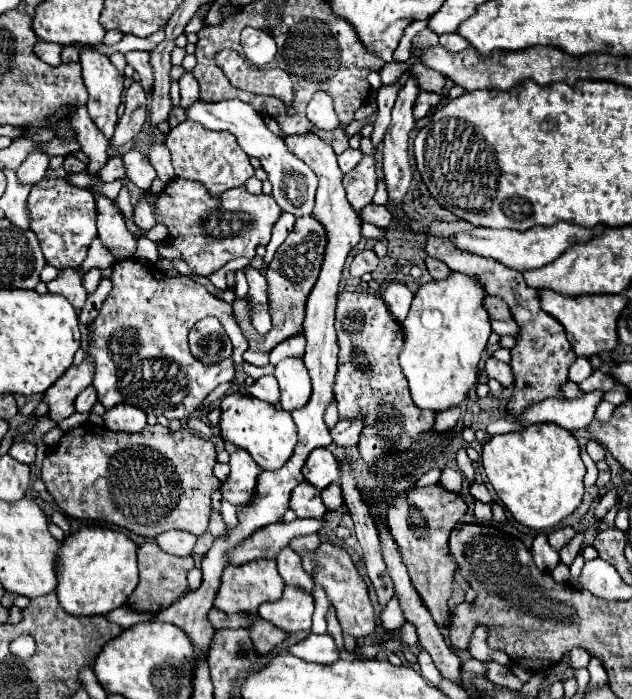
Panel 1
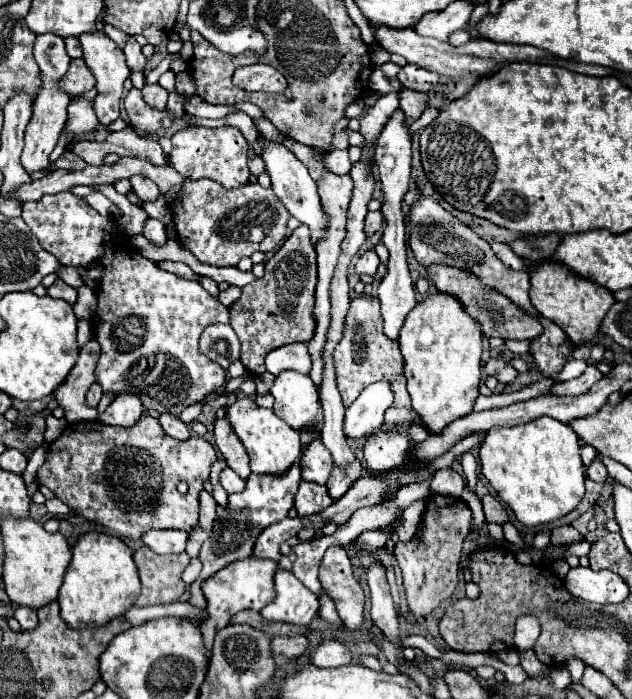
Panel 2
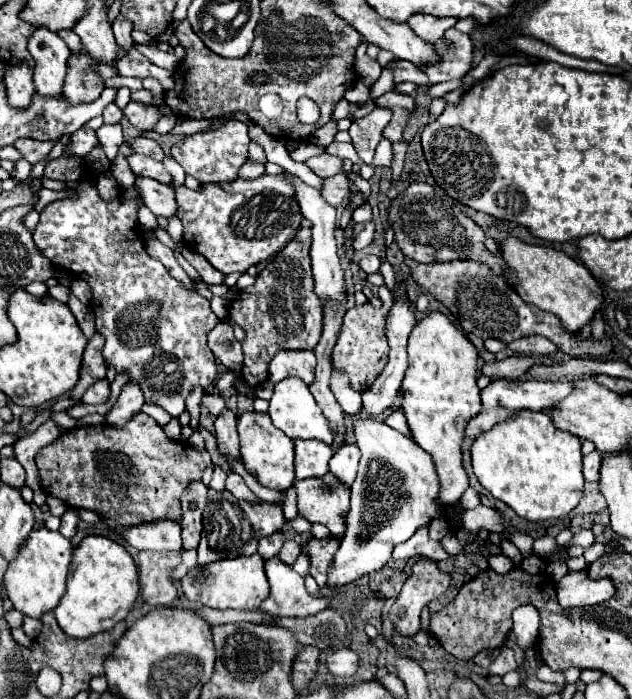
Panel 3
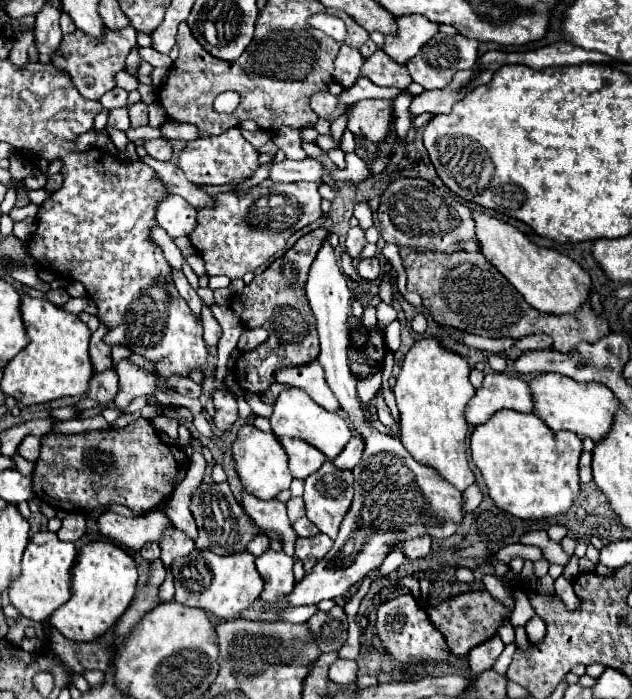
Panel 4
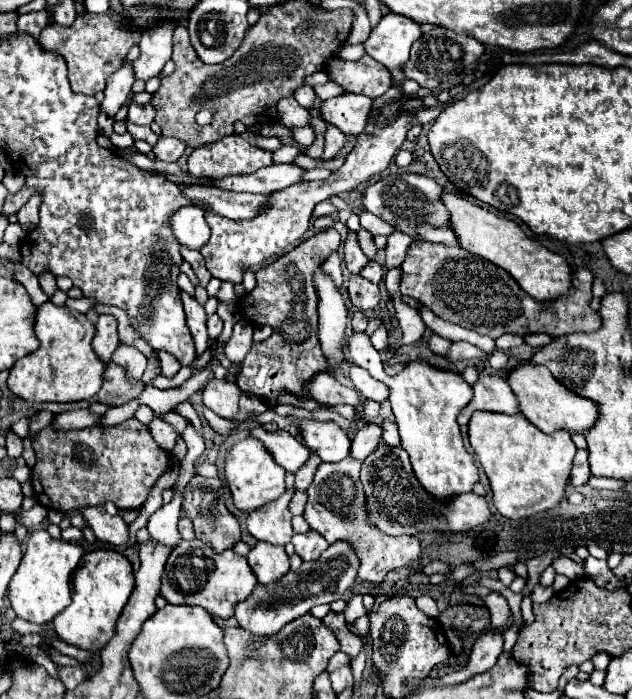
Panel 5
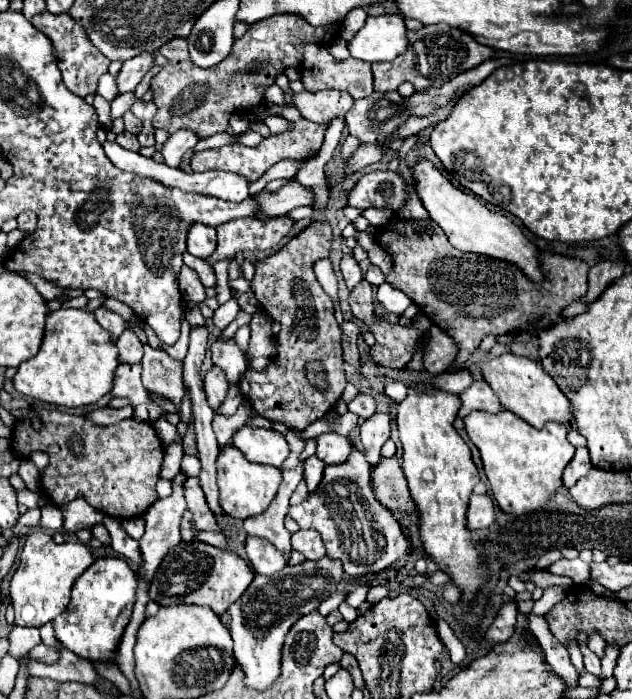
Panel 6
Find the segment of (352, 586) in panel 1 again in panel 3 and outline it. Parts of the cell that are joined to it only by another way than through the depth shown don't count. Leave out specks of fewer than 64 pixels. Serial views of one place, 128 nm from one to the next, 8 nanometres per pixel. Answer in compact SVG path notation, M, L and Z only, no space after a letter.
M310 538L304 546L302 552L310 558L310 574L314 576L314 580L318 584L324 584L326 580L326 572L328 572L328 564L332 564L332 556L336 554L338 548L338 540L336 538Z

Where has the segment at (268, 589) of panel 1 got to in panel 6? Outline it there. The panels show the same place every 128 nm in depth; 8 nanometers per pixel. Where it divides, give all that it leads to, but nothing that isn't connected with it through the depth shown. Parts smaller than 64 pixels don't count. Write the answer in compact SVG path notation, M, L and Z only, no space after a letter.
M196 540L180 542L176 548L170 548L170 552L162 558L158 570L154 572L150 584L150 600L154 600L160 606L184 602L204 604L220 616L240 598L240 594L248 588L252 578L254 572L248 566L248 562L238 558L234 552L220 550Z

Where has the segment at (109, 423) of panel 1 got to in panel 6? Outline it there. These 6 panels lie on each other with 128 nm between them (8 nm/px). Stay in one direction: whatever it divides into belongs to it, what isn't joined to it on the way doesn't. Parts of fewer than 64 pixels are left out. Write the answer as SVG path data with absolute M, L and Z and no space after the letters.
M122 332L116 338L116 348L120 352L120 362L136 364L142 360L142 344L134 332Z

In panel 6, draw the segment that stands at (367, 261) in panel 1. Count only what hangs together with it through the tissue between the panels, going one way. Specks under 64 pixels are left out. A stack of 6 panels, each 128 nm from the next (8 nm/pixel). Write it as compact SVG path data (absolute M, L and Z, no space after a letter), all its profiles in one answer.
M370 264L370 268L368 268L368 272L364 274L364 280L366 282L370 282L374 288L376 286L380 286L382 282L384 282L384 274L382 274L382 270L378 268L378 266L374 266L374 264Z

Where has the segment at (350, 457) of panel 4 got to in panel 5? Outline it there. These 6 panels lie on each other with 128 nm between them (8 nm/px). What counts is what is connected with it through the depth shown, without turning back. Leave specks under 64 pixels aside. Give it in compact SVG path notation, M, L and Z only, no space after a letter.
M374 422L364 424L352 440L350 456L356 460L364 460L368 454L372 454L378 448L380 440L382 440L382 426L374 424Z

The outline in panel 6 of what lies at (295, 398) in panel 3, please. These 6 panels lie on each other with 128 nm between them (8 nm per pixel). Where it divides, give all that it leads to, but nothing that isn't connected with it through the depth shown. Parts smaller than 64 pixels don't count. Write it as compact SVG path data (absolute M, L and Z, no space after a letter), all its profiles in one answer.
M336 432L330 434L322 434L316 438L318 440L318 458L324 464L344 464L350 458L352 452L352 442L346 436L340 436Z

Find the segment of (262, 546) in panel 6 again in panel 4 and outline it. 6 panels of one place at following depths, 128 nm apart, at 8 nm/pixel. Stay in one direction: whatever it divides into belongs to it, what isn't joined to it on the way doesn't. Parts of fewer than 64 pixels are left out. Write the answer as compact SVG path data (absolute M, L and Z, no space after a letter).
M268 548L264 554L256 556L254 564L256 564L258 574L264 580L264 590L260 594L262 600L272 602L272 600L278 600L280 596L286 596L288 592L292 592L294 558L286 556L284 552L276 552L276 550Z

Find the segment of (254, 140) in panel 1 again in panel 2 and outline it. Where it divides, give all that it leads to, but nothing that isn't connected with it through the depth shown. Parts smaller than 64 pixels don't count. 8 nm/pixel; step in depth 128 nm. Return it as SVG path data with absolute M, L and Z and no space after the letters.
M264 140L264 152L262 152L262 158L266 162L266 170L272 178L272 190L276 192L276 196L284 202L284 206L288 208L288 212L298 218L302 224L306 224L310 228L310 240L312 240L312 246L316 246L326 234L326 228L328 228L328 220L326 220L326 214L322 210L322 204L320 204L320 196L316 192L316 182L308 176L308 168L304 168L304 164L300 164L286 148L284 144L278 144L278 142L270 142L270 140Z

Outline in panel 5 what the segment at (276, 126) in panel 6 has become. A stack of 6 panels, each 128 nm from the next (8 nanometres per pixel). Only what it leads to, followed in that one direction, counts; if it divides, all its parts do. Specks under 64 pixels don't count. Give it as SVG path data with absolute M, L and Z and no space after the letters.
M310 126L306 128L292 128L292 138L302 144L302 146L310 146L314 142L314 132Z

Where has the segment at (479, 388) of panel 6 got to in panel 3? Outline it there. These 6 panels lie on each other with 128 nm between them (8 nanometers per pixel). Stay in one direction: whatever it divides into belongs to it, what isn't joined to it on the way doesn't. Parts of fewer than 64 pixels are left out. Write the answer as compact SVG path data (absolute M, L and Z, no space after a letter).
M494 378L486 388L481 390L482 410L494 406L514 408L514 410L534 410L546 412L556 402L572 392L570 380L560 382L540 382L540 380L508 380Z

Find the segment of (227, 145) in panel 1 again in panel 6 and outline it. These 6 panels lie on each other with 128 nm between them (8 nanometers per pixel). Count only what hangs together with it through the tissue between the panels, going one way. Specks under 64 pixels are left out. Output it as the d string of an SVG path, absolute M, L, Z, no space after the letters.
M298 120L298 122L290 122L290 130L282 132L282 134L270 134L266 136L258 146L248 148L248 146L236 146L236 144L228 144L222 148L214 148L214 150L204 150L204 152L196 152L190 160L190 166L194 172L206 172L206 170L224 170L224 172L234 172L244 176L250 182L256 182L268 168L272 168L276 162L280 160L308 160L312 156L316 156L322 148L324 142L324 132L326 132L326 124L316 124L310 120Z

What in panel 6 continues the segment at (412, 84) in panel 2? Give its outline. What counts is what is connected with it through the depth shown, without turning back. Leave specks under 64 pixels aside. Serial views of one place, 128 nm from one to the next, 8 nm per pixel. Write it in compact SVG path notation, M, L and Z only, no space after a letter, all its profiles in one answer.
M306 44L304 48L304 58L302 58L302 68L300 68L302 76L302 84L306 88L306 92L318 92L318 90L340 90L340 92L348 92L354 100L360 98L368 98L374 88L372 88L372 70L370 64L364 64L360 60L336 60L332 58L326 48L322 48L320 44Z

